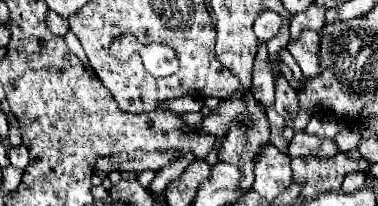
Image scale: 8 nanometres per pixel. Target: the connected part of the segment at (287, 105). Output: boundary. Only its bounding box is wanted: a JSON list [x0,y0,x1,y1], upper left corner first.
[273,76,299,118]

